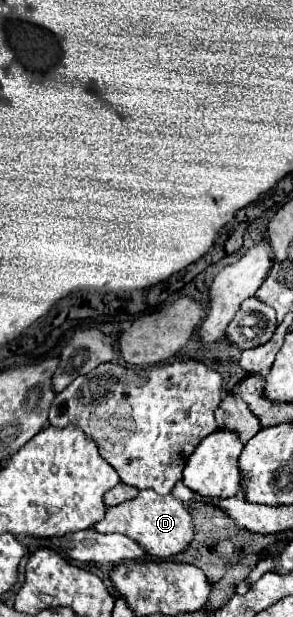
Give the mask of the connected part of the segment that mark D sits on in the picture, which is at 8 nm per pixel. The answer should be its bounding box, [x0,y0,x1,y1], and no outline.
[95,489,193,557]

